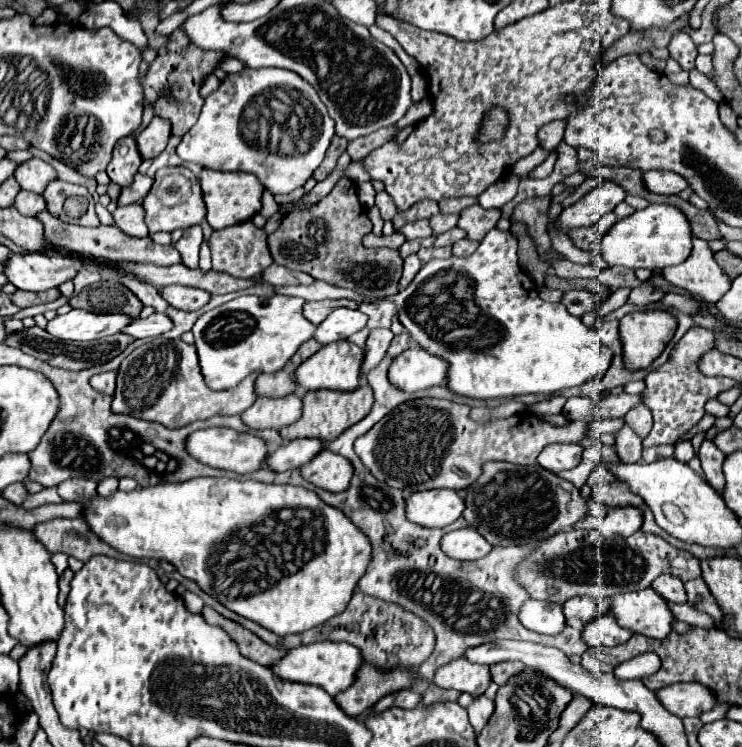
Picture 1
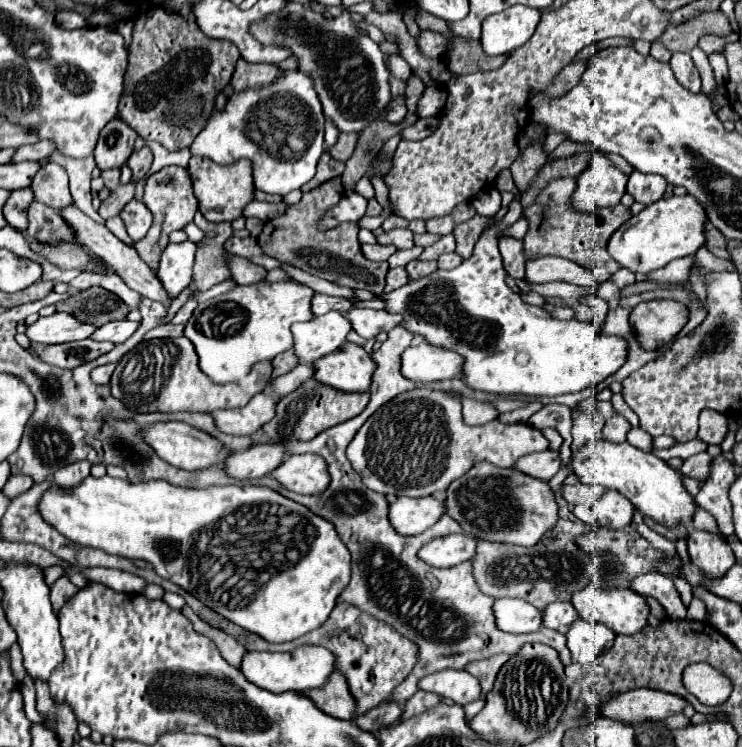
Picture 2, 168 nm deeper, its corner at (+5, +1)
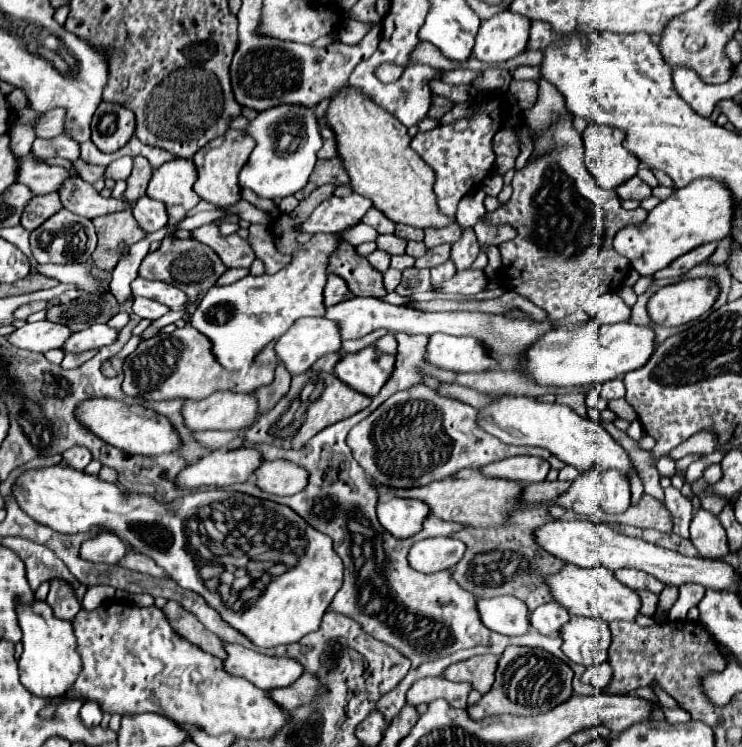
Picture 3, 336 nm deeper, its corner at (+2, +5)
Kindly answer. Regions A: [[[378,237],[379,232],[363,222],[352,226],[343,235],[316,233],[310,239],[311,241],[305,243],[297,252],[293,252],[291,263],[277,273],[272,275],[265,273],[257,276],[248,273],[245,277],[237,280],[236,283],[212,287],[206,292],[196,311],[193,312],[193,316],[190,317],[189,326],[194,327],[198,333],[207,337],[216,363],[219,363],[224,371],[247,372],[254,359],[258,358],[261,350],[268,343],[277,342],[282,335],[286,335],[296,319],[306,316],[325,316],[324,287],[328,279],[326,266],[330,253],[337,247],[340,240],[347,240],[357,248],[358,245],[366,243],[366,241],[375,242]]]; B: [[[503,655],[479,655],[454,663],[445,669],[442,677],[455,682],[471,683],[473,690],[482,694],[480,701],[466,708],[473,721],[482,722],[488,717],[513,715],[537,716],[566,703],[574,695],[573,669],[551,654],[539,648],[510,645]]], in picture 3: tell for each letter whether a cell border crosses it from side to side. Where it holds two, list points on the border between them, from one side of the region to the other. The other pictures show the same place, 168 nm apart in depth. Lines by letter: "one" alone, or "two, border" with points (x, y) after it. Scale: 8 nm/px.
A: one
B: two, border (500, 658), (497, 662), (492, 685), (489, 690), (482, 694)

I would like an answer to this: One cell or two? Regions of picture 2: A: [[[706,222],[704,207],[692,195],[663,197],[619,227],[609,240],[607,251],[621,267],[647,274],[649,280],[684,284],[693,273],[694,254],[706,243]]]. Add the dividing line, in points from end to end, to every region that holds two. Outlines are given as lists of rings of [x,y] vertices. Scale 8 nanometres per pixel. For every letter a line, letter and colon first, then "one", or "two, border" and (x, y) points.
A: two, border (693, 255), (689, 254), (676, 258), (655, 270), (651, 270), (647, 274)

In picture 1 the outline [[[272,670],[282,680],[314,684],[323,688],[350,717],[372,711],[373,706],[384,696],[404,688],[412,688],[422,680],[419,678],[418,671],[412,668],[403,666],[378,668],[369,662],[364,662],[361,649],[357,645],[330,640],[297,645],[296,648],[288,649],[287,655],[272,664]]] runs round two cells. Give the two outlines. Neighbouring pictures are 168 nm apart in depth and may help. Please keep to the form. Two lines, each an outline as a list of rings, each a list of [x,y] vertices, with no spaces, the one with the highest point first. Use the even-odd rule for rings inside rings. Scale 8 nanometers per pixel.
[[[330,640],[316,641],[305,645],[297,645],[288,649],[287,655],[272,664],[272,670],[282,680],[293,683],[314,684],[326,690],[332,697],[345,691],[353,684],[357,672],[364,663],[361,649],[354,644],[332,642]]]
[[[364,662],[353,684],[334,696],[334,699],[347,716],[357,717],[372,711],[373,706],[384,696],[412,688],[421,680],[418,671],[412,668],[396,666],[383,669]]]

